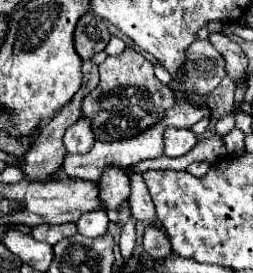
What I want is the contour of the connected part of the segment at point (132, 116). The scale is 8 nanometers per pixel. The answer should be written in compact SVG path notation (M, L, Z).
M126 47L122 55L108 57L98 69L100 83L82 101L82 115L90 117L98 141L132 139L164 119L166 109L174 107L172 89L156 79L154 65L138 51Z

